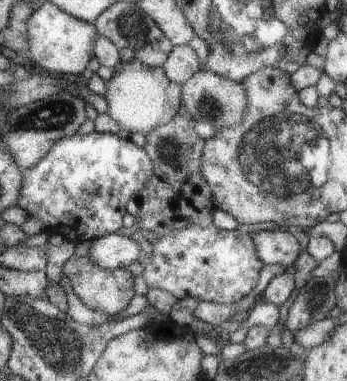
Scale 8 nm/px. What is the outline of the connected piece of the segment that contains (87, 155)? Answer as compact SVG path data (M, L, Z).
M94 131L90 134L59 139L46 155L32 168L24 170L24 186L18 204L27 212L27 220L38 218L45 224L45 232L63 234L65 239L76 243L98 239L116 233L123 226L127 201L148 186L153 174L153 163L147 151L131 141L110 133Z

